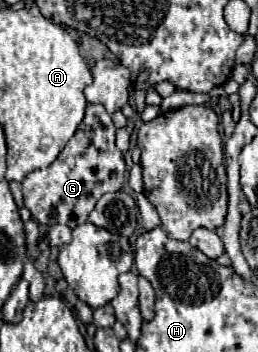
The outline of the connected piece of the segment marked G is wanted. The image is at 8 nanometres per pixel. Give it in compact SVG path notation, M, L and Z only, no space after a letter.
M87 105L85 119L75 131L75 135L69 139L65 149L59 153L59 157L45 169L31 171L23 179L23 197L25 197L25 207L31 211L31 217L43 225L53 225L53 223L65 223L71 229L77 225L83 225L99 201L99 197L107 191L119 191L125 183L125 159L123 153L115 147L115 125L109 117L109 113L103 109L103 105Z

